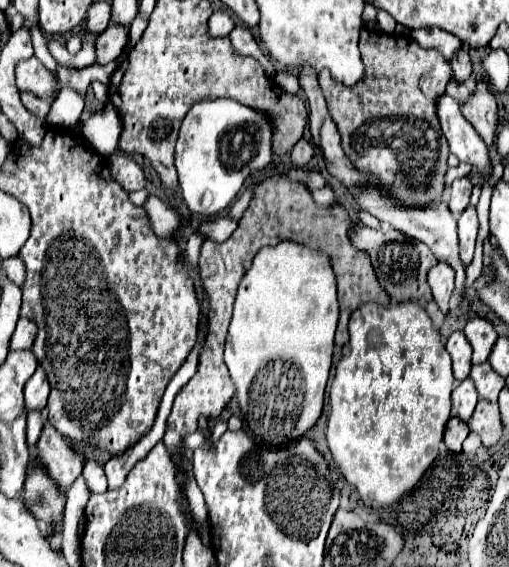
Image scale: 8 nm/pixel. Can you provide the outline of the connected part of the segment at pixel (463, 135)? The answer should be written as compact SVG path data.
M444 94L435 101L437 117L441 131L445 139L449 141L449 151L465 163L471 163L483 173L483 179L487 181L491 177L491 165L489 165L489 149L479 139L477 131L473 127L467 127L467 121L463 119L460 104L451 96Z

